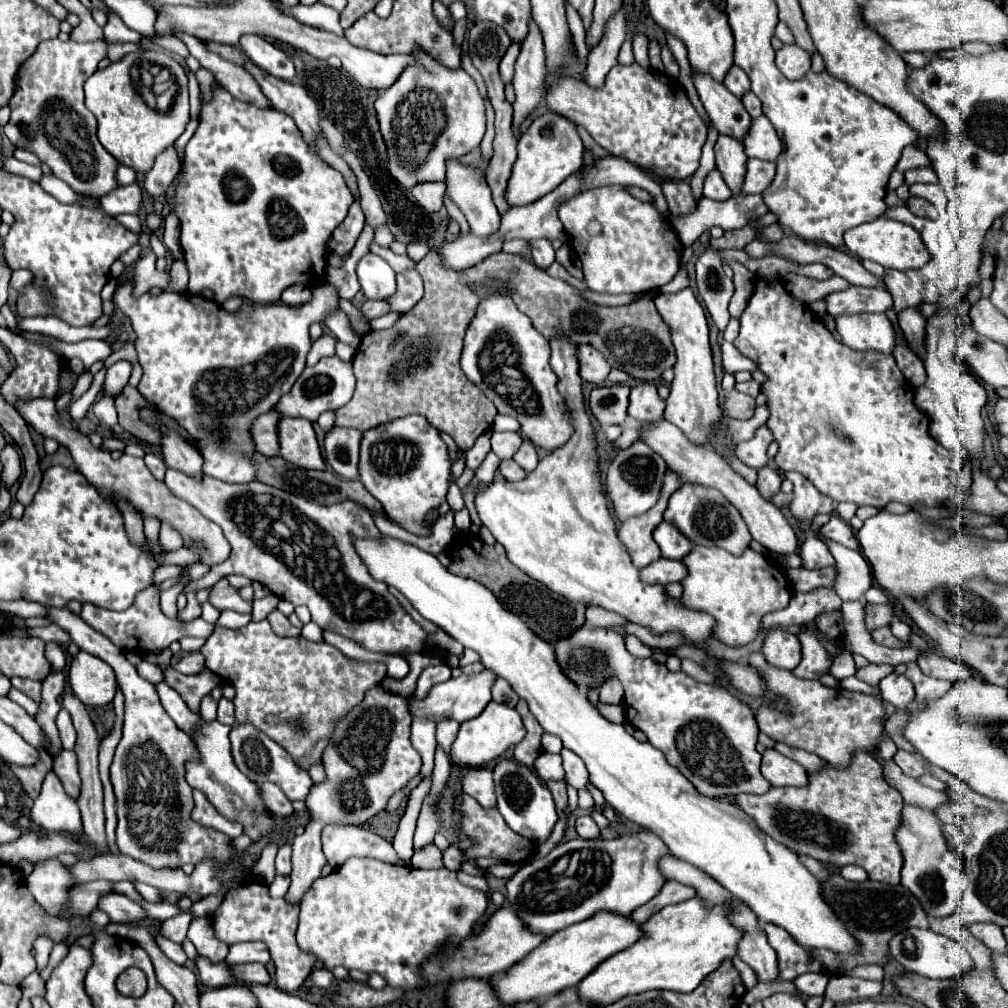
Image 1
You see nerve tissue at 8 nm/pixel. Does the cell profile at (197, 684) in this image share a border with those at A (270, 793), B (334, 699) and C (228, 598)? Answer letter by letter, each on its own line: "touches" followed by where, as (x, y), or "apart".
A: apart
B: touches (215, 673)
C: apart

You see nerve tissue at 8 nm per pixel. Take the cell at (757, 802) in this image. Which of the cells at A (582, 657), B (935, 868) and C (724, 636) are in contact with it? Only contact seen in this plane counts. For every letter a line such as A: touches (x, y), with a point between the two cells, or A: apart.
A: touches (753, 793)
B: touches (897, 843)
C: apart

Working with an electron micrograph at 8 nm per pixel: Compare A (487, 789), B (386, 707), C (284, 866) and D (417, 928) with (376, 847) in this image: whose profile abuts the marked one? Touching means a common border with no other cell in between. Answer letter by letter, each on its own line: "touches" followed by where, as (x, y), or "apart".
A: apart
B: touches (333, 825)
C: apart
D: touches (375, 859)

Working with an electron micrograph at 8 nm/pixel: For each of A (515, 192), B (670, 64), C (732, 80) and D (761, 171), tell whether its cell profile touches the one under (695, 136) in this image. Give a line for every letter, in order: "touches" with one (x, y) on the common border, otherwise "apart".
A: touches (564, 116)
B: touches (670, 75)
C: apart
D: apart

